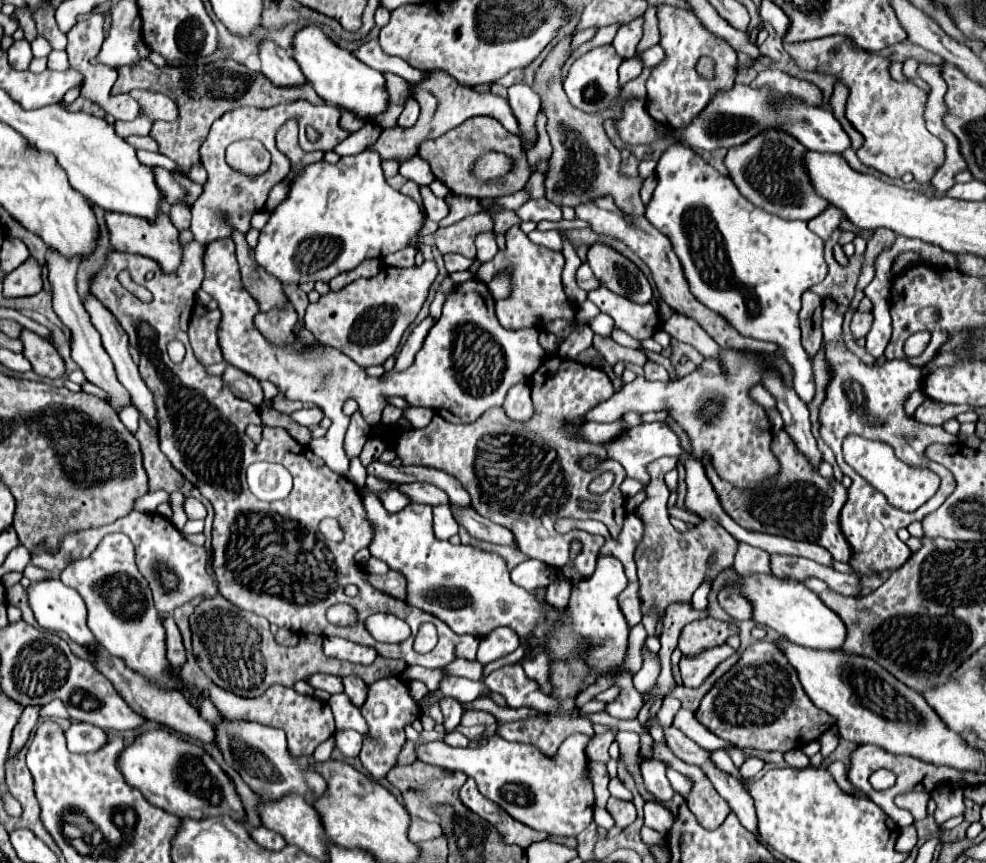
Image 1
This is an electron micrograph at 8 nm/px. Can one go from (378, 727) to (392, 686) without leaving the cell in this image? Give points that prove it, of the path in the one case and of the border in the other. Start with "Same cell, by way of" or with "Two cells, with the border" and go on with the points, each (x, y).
Same cell, by way of (388, 721)

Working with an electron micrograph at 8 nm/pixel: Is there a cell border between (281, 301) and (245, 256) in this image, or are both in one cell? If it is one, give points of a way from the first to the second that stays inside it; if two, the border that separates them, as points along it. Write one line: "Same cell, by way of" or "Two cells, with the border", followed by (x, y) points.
Same cell, by way of (256, 283)

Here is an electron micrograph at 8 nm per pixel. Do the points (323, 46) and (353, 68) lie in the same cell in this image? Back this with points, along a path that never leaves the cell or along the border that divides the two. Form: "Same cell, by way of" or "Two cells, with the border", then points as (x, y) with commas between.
Same cell, by way of (351, 71)

